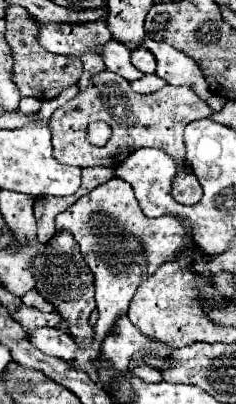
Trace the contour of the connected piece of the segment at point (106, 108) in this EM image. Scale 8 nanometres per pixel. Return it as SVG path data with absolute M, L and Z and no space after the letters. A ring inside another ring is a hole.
M101 72L91 80L91 84L79 92L65 106L57 108L51 116L49 130L53 138L53 156L61 164L77 168L117 168L123 158L139 148L161 148L177 162L177 174L171 184L171 196L179 204L197 204L201 200L201 184L185 166L185 146L183 130L193 120L203 120L211 116L211 108L187 86L163 86L153 94L137 94L131 90L129 82L113 72ZM91 122L105 122L111 126L113 134L105 146L93 146L87 140L87 126Z

